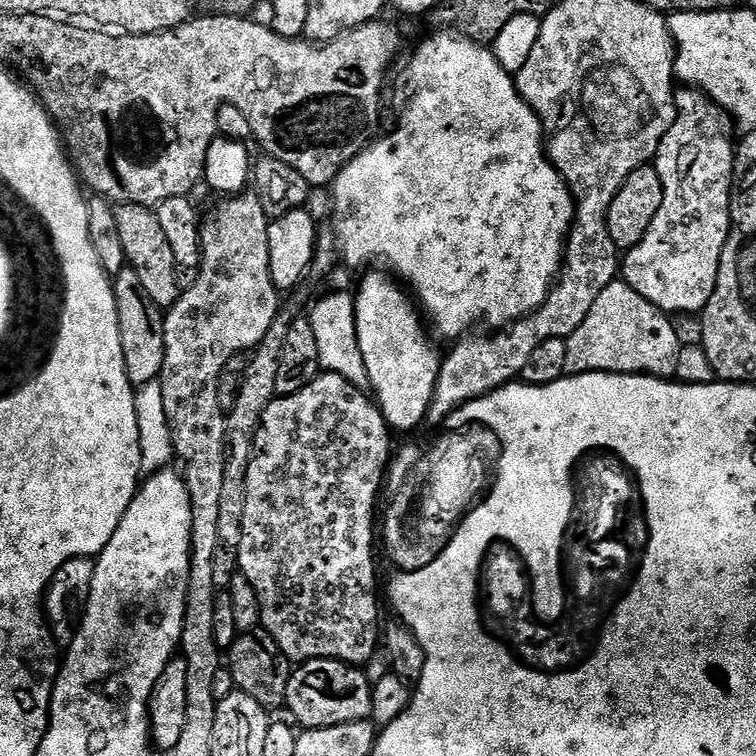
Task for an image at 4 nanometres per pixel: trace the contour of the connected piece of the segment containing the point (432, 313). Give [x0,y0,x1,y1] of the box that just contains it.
[330,30,576,342]

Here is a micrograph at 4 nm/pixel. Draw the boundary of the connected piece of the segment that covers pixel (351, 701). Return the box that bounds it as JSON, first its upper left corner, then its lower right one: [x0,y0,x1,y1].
[284,660,372,729]

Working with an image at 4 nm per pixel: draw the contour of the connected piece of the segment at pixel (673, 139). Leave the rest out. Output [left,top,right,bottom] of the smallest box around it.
[622,86,734,313]

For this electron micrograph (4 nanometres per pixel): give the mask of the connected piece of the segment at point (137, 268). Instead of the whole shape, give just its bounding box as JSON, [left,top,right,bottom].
[116,204,182,310]

